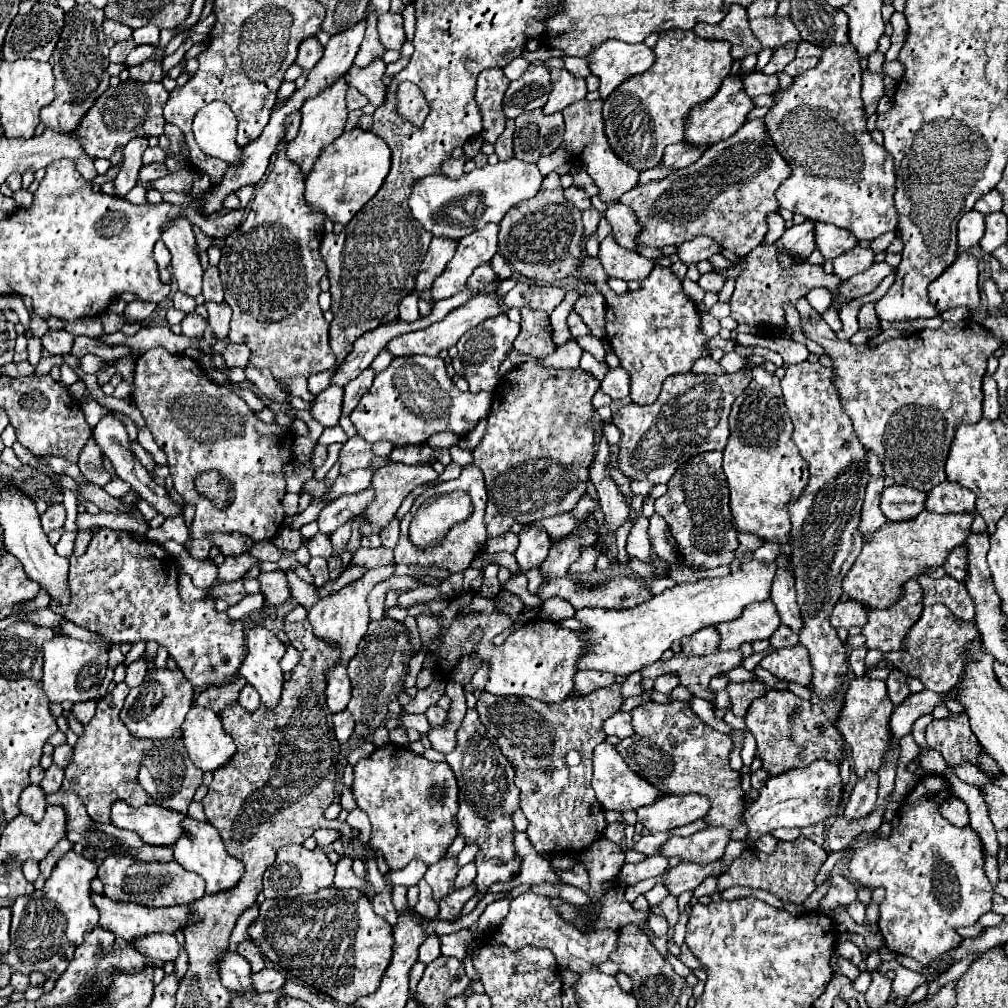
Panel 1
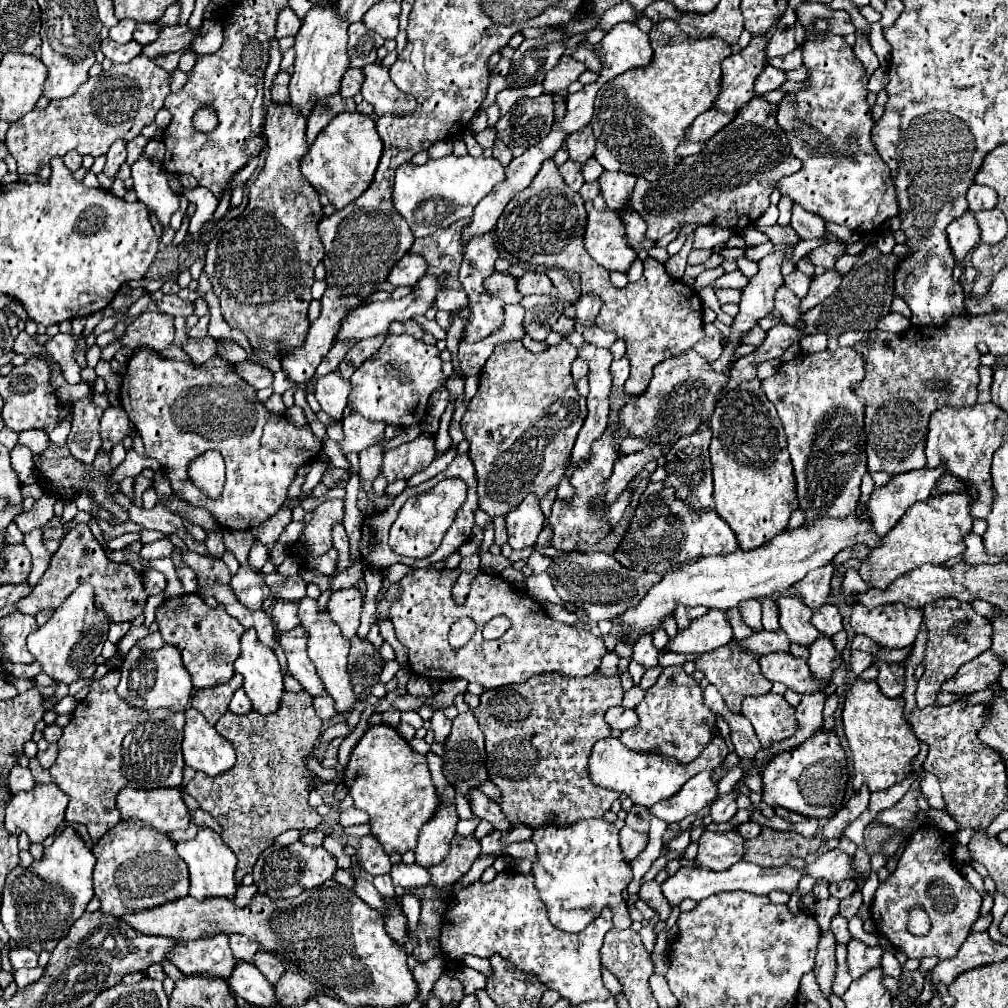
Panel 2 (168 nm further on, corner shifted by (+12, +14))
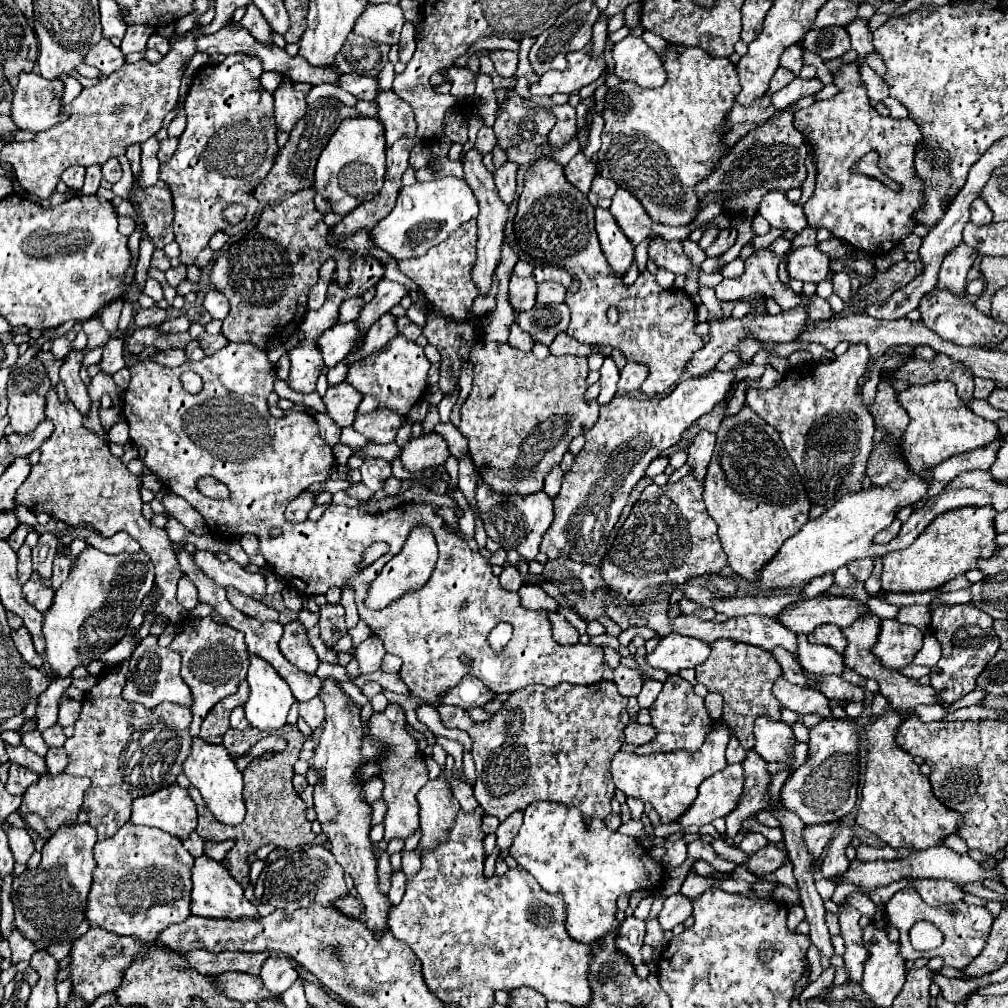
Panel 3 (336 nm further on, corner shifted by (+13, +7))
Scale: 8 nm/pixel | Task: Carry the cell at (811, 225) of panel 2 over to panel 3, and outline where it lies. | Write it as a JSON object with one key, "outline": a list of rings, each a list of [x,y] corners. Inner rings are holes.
{"outline":[[[770,191],[764,195],[758,213],[776,229],[790,229],[794,233],[800,233],[808,221],[800,205],[790,203],[782,191]]]}

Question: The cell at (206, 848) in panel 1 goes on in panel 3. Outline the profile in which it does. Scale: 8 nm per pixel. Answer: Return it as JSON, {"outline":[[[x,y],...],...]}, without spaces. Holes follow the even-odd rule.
{"outline":[[[206,855],[196,857],[194,867],[192,867],[192,913],[200,917],[228,917],[228,919],[238,919],[238,917],[256,917],[256,907],[244,897],[244,889],[240,883],[228,873],[228,869],[222,865],[222,861],[214,861]]]}

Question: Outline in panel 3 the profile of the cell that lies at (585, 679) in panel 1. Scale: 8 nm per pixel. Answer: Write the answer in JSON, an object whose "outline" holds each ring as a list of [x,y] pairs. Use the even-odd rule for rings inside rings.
{"outline":[[[616,667],[614,669],[614,683],[618,685],[618,691],[624,697],[630,695],[638,695],[640,687],[642,687],[642,679],[640,679],[640,671],[638,669],[628,669],[628,667]]]}

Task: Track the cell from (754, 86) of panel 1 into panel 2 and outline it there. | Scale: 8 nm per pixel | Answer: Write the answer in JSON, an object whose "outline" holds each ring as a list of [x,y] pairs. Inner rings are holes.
{"outline":[[[767,66],[767,68],[759,74],[759,78],[755,80],[755,92],[757,92],[757,96],[763,96],[765,92],[771,92],[771,90],[781,88],[781,86],[785,84],[785,80],[787,80],[785,72],[779,72],[777,68]]]}

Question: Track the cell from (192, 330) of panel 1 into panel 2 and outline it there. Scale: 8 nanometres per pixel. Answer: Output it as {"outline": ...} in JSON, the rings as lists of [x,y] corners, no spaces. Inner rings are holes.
{"outline":[[[163,296],[163,300],[157,302],[157,310],[171,314],[171,316],[191,316],[193,314],[193,304],[181,300],[179,296]]]}

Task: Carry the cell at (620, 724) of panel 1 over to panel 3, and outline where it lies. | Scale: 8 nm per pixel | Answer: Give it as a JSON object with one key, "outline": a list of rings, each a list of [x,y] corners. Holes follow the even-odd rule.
{"outline":[[[628,723],[624,731],[624,739],[632,745],[642,745],[648,743],[654,737],[654,727],[652,725],[642,725],[642,723]]]}

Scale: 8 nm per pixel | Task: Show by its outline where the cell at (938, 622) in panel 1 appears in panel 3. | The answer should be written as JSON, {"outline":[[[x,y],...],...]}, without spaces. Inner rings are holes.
{"outline":[[[970,603],[934,607],[932,631],[942,645],[942,657],[930,671],[930,685],[934,687],[940,701],[954,703],[976,687],[976,677],[1000,649],[1000,641],[992,629],[992,621],[994,619],[988,613]]]}

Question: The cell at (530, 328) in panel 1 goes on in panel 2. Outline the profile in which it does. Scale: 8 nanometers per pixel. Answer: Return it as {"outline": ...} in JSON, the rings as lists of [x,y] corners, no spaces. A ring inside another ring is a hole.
{"outline":[[[551,294],[543,296],[525,296],[521,300],[521,306],[525,308],[525,330],[533,340],[543,342],[545,336],[551,332],[551,326],[559,320],[563,314],[563,300]]]}

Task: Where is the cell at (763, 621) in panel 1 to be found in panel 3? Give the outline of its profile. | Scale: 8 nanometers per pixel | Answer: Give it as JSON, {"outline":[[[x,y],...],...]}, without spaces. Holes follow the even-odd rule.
{"outline":[[[670,633],[658,641],[656,649],[646,659],[652,667],[674,675],[680,669],[694,669],[704,659],[708,659],[708,655],[710,655],[708,641]]]}

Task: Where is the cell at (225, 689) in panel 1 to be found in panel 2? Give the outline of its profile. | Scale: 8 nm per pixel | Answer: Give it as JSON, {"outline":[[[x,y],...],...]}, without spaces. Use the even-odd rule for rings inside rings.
{"outline":[[[235,674],[229,682],[225,682],[219,688],[207,688],[203,692],[197,692],[191,700],[191,706],[195,706],[211,726],[215,726],[215,722],[229,710],[231,696],[241,686],[243,686],[243,676]]]}

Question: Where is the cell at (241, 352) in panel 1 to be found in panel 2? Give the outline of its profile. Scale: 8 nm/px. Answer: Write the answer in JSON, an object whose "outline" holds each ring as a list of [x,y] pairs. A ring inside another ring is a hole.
{"outline":[[[205,336],[205,338],[199,338],[199,340],[189,338],[181,348],[183,348],[183,352],[193,360],[195,366],[201,366],[201,364],[205,364],[211,356],[215,356],[215,344],[217,344],[215,338]]]}

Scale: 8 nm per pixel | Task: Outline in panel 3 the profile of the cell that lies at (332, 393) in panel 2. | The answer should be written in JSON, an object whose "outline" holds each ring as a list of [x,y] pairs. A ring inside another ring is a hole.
{"outline":[[[342,381],[334,387],[328,387],[326,395],[322,397],[328,417],[332,417],[338,427],[352,425],[360,399],[362,399],[362,393],[354,391],[354,387],[350,387],[350,383],[346,383],[346,381]]]}

